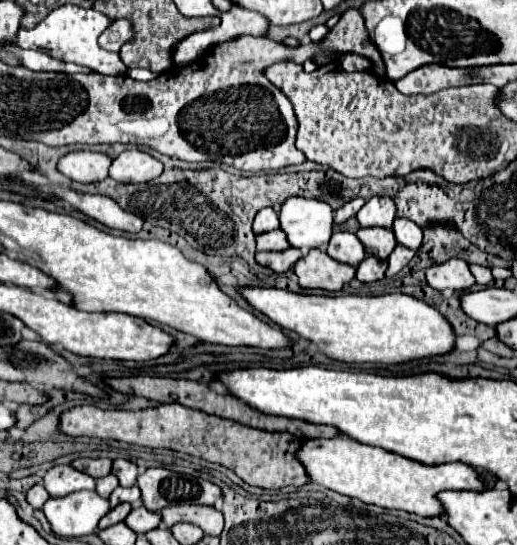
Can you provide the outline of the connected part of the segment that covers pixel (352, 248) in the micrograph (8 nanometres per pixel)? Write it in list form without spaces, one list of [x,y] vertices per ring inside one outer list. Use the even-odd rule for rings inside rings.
[[[336,232],[336,234],[332,234],[330,244],[328,244],[328,256],[338,262],[344,262],[344,264],[358,266],[364,260],[366,252],[364,252],[362,242],[356,238],[356,234]]]

